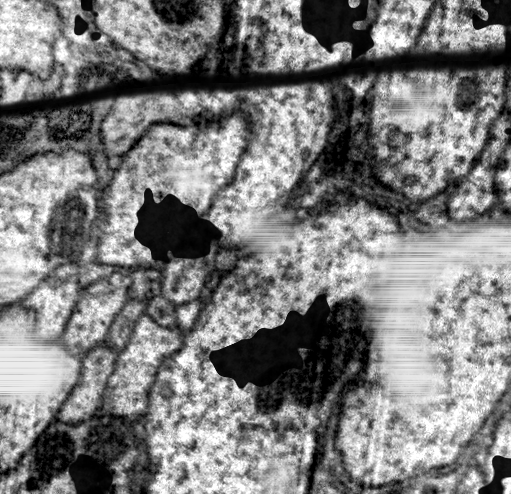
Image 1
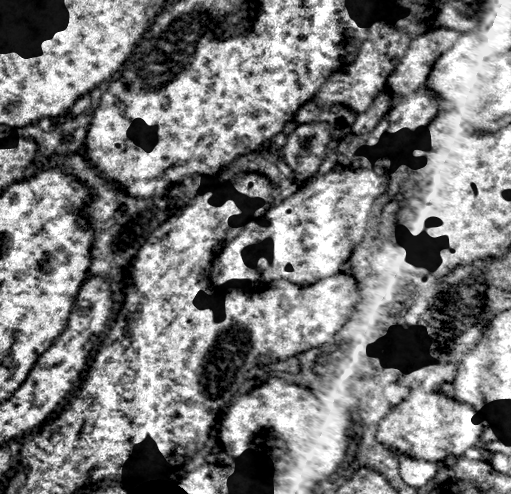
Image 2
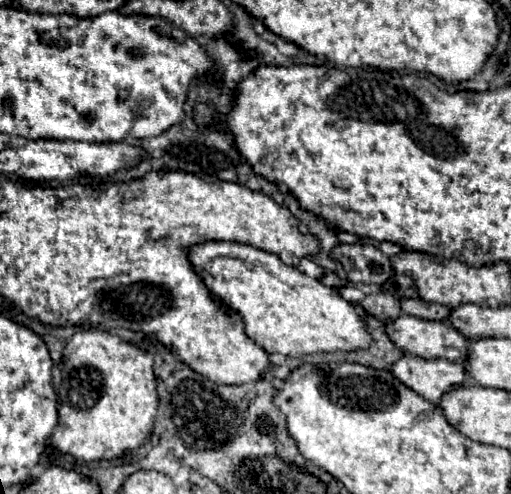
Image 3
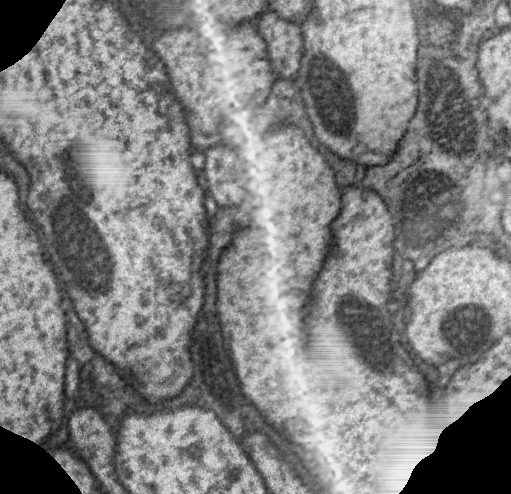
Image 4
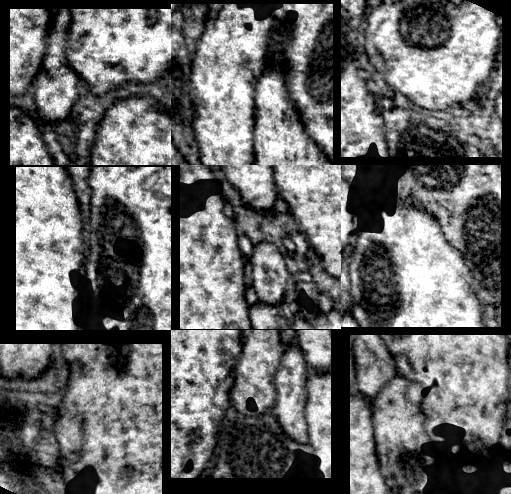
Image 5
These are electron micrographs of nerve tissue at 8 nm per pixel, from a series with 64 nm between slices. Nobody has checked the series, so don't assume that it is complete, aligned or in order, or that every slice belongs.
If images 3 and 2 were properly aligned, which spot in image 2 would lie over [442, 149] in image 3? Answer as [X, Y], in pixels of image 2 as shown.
[234, 27]

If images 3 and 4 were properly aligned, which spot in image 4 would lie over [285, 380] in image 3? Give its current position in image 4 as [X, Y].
[355, 154]

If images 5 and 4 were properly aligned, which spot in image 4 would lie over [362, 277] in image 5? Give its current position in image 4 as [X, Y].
[322, 124]

